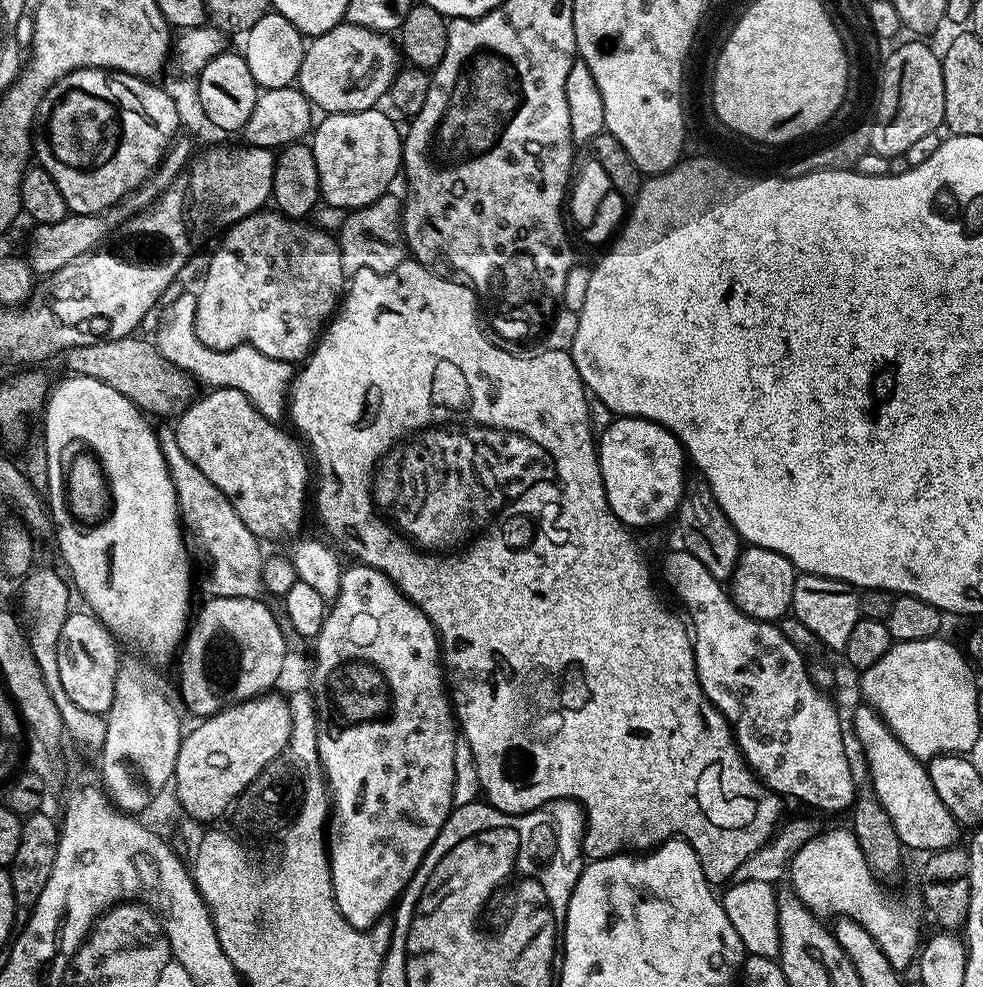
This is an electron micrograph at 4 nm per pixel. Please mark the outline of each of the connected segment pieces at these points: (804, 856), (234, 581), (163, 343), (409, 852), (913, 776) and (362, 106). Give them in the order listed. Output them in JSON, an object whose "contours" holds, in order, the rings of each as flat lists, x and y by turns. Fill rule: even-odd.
{"contours":[[[847,827,825,830,820,836,814,837,812,841,806,842,801,849,798,849,790,863,790,878,792,881,790,887,792,891,798,894,800,901,806,905,812,912,819,914,821,917,829,918,847,918,858,922,878,942,882,954,898,970,913,967,918,953,922,947,922,935,920,936,920,920,904,904,899,904,886,889,883,888,881,881,867,864,863,856,863,850,859,848,855,834]],[[160,426,157,429,157,436,159,448,162,450,175,488,181,525,190,531,191,537,193,534,194,542,208,566,207,574,201,580,199,577,199,591,201,588,210,598,263,599,266,593,265,584,262,582,262,566,266,554,260,546,261,539,249,530,238,512,234,510,234,506,231,506,230,500,222,494,222,490,219,490,218,486,214,485,214,482,211,482,210,478,207,478,206,474,194,465,194,462,186,458,186,454,183,454,178,444,173,427]],[[180,296,168,308,160,329,154,335,156,349,177,368,179,372,188,373,193,381,208,384,209,389,233,388,242,390,246,398,262,414,262,418,277,422,285,419,290,408,290,389,294,379,294,368,287,360,275,360,266,358,258,350,254,350,251,344,239,344,237,348,230,350,214,350,206,346,198,338,194,318,196,317,195,299]],[[359,562,345,567,340,574,340,589,336,599,331,601,328,617,322,622,322,630,314,637,316,644,316,665,312,668,310,689,317,714,319,767,324,768,323,779,330,793,330,819,326,824,326,847,328,865,332,871,332,889,338,910,350,926,367,932,379,920,385,919,393,911,394,905,414,878,422,858,430,850,434,838,442,830,446,818,452,813,452,791,454,790,454,750,458,739,458,724,454,719,454,709,446,691,446,673,442,667,442,649,436,627,378,570]],[[863,707,852,716,852,732,864,751,865,762,868,763,868,776,872,779,871,795,885,808,903,847,908,850,917,848,923,854,953,847,959,841,956,839,962,828,956,823,950,810,946,810,942,798,938,798,938,790,934,790,930,782,925,761,910,754,910,750,906,750,906,746,898,742,890,726,886,726,875,708]],[[344,20,307,43,295,83,312,106,322,110,321,113,356,113,375,107,380,102,378,100,387,95,399,69,400,52,389,35]]]}

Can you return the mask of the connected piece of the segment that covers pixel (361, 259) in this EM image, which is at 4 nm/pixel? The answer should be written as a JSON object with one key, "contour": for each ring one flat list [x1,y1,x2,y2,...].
{"contour":[[385,194,365,208,349,211,344,225,338,231,338,243,342,254,342,266,345,273,362,270,392,272,406,259,406,245,402,227,402,204,392,194]]}

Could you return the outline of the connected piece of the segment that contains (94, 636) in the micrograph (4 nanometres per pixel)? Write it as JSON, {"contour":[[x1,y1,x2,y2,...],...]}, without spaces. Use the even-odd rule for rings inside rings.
{"contour":[[69,611,66,622,62,622,62,634,58,634,58,678,62,678,62,690,66,690,74,706,99,716,110,710,122,659,122,652,116,647,116,637,95,614]]}

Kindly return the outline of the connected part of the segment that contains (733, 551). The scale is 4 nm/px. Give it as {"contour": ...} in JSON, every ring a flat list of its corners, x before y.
{"contour":[[693,476,685,481,683,498,679,502,675,519,682,540,681,547,694,555,710,574,721,582,731,579,737,559,742,551,742,541,733,528,733,524,722,513,713,492,704,477]]}

